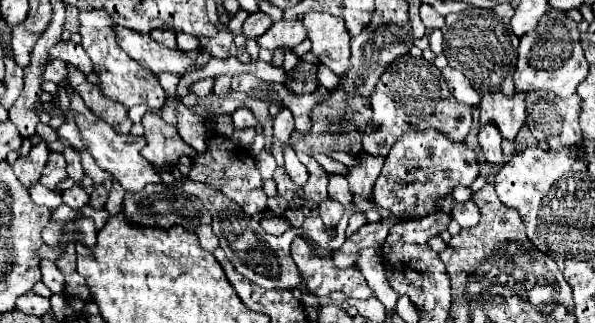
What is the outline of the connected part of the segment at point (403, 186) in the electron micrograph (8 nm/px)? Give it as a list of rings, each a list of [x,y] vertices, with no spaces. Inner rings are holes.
[[[432,127],[410,131],[392,145],[374,185],[374,201],[400,219],[420,219],[436,213],[436,203],[452,195],[456,185],[472,185],[478,173],[478,157],[464,141],[456,143]]]

